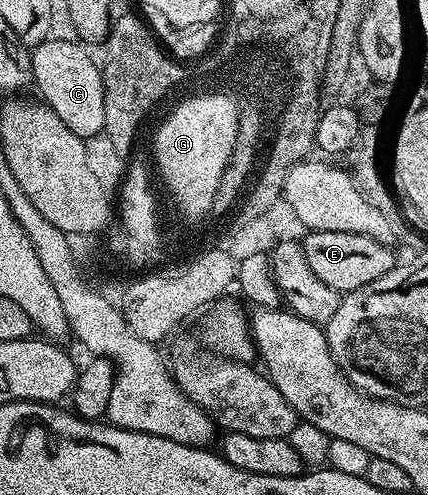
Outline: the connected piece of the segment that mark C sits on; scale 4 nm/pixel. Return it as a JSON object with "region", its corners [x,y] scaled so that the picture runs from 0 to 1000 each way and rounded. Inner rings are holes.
{"region":[[[117,75],[93,85],[89,93],[75,95],[77,113],[77,162],[82,182],[98,190],[93,194],[107,214],[121,220],[140,242],[189,281],[208,281],[234,269],[243,255],[243,162],[238,158],[238,135],[231,125],[206,109],[201,95],[187,83],[159,85],[152,77]]]}

